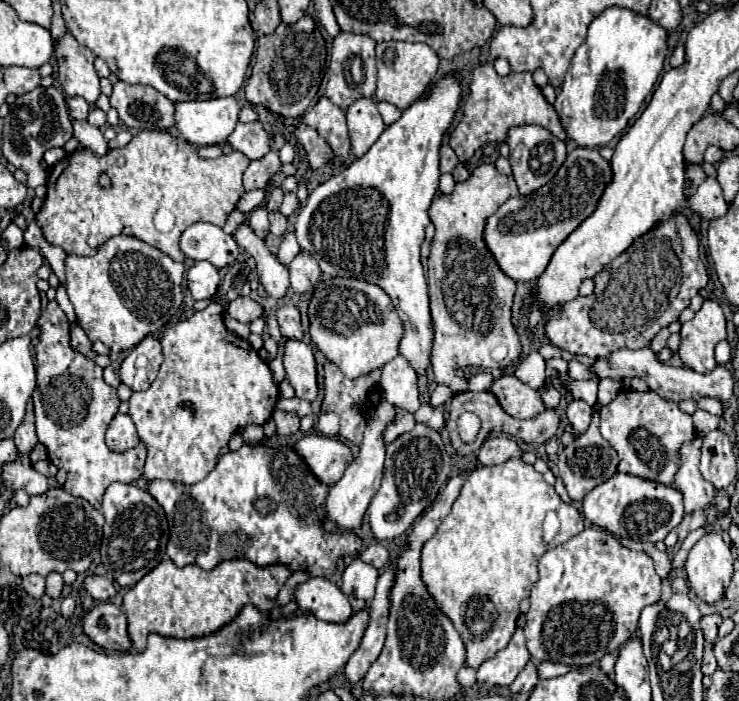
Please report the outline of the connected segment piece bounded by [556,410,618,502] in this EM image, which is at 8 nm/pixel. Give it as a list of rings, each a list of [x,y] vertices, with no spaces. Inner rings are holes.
[[[594,410],[594,416],[592,416],[592,422],[590,422],[590,428],[572,442],[570,448],[564,448],[558,456],[558,476],[564,480],[564,486],[568,490],[568,496],[574,500],[574,502],[580,502],[592,488],[596,488],[600,482],[608,480],[610,476],[614,476],[616,472],[616,466],[618,466],[618,456],[616,456],[616,450],[600,436],[600,430],[598,430],[598,424],[600,424],[600,412]]]

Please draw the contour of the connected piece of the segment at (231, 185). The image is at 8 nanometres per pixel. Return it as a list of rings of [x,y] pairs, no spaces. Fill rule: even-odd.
[[[142,130],[132,138],[128,146],[114,150],[110,148],[104,156],[92,154],[92,150],[88,148],[80,148],[68,154],[62,162],[58,162],[48,176],[48,192],[40,212],[36,214],[36,224],[40,226],[48,244],[60,246],[66,254],[92,256],[112,236],[126,234],[158,248],[176,262],[184,262],[186,256],[178,248],[180,234],[194,222],[210,222],[216,226],[224,226],[228,214],[236,208],[238,198],[244,194],[242,174],[248,164],[250,160],[238,150],[228,156],[222,154],[214,160],[204,160],[196,156],[196,146],[184,142],[184,138],[180,136],[158,130]],[[104,166],[108,176],[112,178],[110,188],[102,188],[98,184],[98,176],[104,172]]]

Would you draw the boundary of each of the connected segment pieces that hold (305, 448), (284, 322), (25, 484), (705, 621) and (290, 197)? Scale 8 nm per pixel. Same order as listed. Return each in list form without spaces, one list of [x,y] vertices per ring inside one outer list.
[[[320,434],[304,436],[296,442],[294,450],[308,462],[308,470],[312,470],[314,478],[326,486],[334,484],[352,462],[352,452],[346,444]]]
[[[288,304],[288,306],[282,306],[278,312],[276,312],[276,318],[278,318],[278,324],[280,324],[280,332],[284,338],[296,338],[300,340],[304,336],[304,328],[302,328],[302,318],[300,318],[300,312],[296,306]]]
[[[10,462],[2,468],[2,480],[6,486],[20,488],[28,496],[46,494],[48,492],[48,478],[38,474],[32,466],[24,466],[22,462]]]
[[[710,614],[710,616],[704,616],[702,618],[702,632],[704,632],[704,638],[706,642],[714,644],[716,642],[716,634],[718,634],[718,626],[722,624],[722,616],[720,614]]]
[[[286,192],[284,194],[284,202],[280,206],[280,212],[286,218],[290,218],[292,214],[296,214],[296,210],[298,210],[298,196],[296,196],[296,192]]]

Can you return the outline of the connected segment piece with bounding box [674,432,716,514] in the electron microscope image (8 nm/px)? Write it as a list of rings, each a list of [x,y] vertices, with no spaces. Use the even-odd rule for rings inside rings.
[[[698,432],[692,440],[680,446],[680,470],[676,472],[674,486],[684,494],[684,508],[686,514],[706,508],[714,498],[714,486],[706,482],[698,470],[700,462],[700,448],[702,448],[702,434]]]

